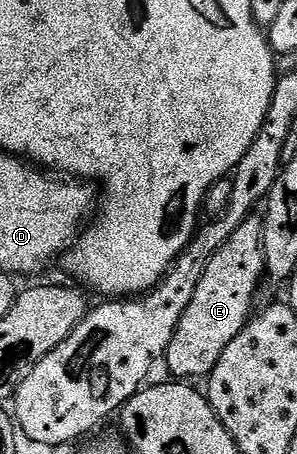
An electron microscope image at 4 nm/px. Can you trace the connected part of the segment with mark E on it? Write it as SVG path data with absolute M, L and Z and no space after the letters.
M252 215L236 227L213 259L209 259L205 275L201 275L201 283L197 283L197 291L193 291L193 299L189 307L185 307L177 323L177 331L173 331L173 339L165 354L167 369L175 376L172 378L206 379L211 376L217 359L221 359L221 351L237 339L239 332L251 320L251 301L253 305L261 289L259 280L262 282L264 277L263 222Z

